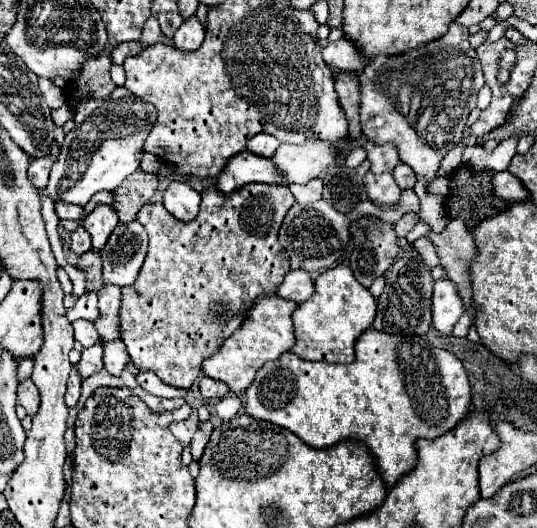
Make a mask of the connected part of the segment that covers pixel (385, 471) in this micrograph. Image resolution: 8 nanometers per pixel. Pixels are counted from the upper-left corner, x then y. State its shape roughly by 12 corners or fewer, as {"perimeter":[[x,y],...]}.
{"perimeter":[[373,328],[355,362],[267,362],[245,412],[365,442],[387,488],[471,412],[463,364]]}

